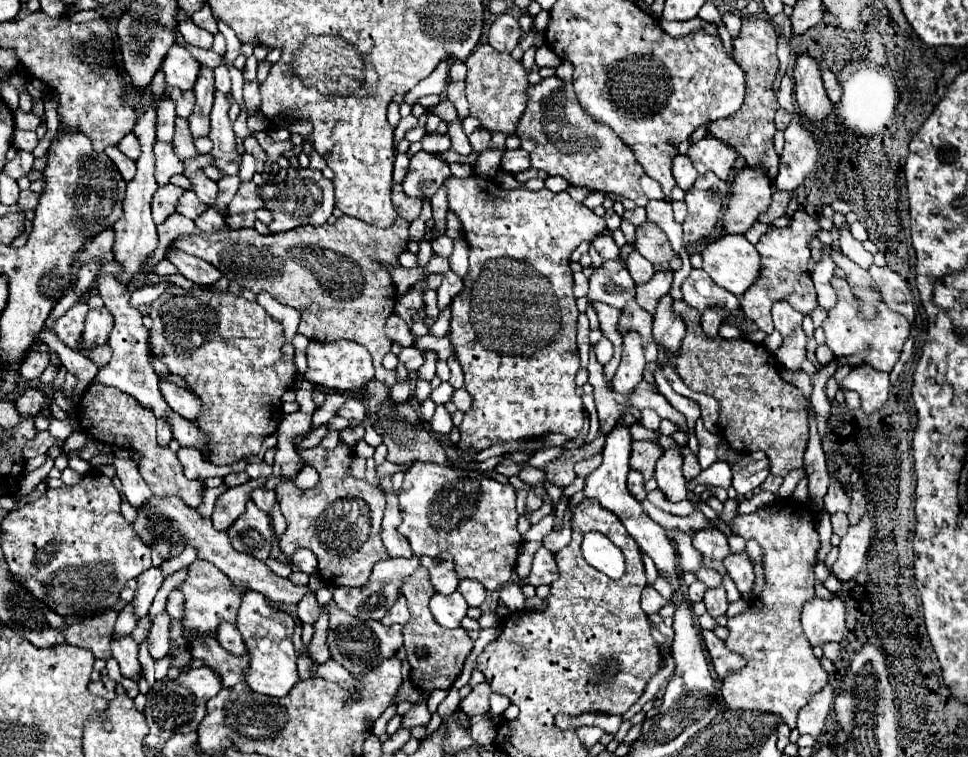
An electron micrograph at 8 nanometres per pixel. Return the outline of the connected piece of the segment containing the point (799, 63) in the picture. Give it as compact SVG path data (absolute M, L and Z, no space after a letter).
M798 56L794 68L794 94L796 104L806 120L812 124L824 122L832 110L830 98L826 98L826 90L820 78L820 68L814 58Z

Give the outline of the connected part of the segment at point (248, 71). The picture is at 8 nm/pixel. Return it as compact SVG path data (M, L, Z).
M254 55L247 58L246 64L243 68L243 78L245 83L249 83L257 76L258 61Z

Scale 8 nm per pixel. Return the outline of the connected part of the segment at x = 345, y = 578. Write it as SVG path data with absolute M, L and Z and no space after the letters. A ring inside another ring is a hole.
M338 444L332 450L314 446L298 454L304 466L316 468L320 482L310 490L300 490L294 478L280 476L282 482L274 488L280 510L288 522L286 532L280 536L280 550L288 558L298 548L308 548L318 558L320 576L326 586L364 586L370 578L372 566L386 560L386 548L380 540L380 522L386 500L378 488L366 480L356 480L350 474L354 450L348 444Z

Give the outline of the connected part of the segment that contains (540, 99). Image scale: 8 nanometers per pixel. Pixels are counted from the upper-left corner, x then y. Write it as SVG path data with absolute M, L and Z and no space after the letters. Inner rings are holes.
M558 76L544 78L540 84L528 88L528 96L530 96L528 108L522 116L516 132L520 136L520 146L530 154L530 164L534 168L544 170L550 176L560 174L572 186L584 186L592 192L614 192L622 198L634 200L638 206L646 206L648 198L642 194L640 184L638 184L640 176L644 174L642 164L634 158L634 152L622 142L622 138L618 138L606 124L594 120L580 108L572 82L562 82Z

